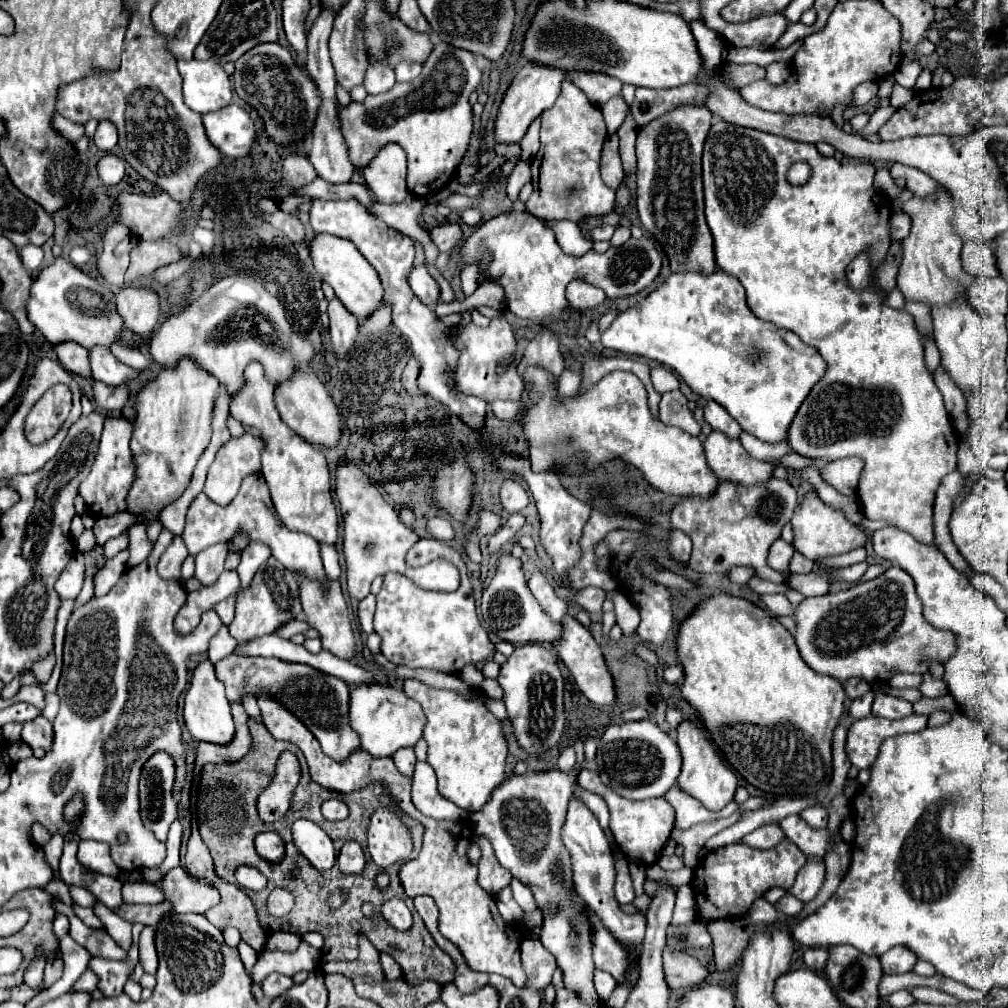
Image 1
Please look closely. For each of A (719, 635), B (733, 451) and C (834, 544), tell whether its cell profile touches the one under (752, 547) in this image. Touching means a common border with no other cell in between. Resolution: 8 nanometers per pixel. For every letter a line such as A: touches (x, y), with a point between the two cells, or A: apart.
A: apart
B: touches (745, 485)
C: touches (805, 557)

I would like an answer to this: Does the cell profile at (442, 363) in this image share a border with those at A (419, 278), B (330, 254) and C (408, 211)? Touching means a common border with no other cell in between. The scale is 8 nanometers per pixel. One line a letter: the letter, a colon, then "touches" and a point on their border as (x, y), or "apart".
A: touches (414, 292)
B: touches (363, 258)
C: touches (389, 225)

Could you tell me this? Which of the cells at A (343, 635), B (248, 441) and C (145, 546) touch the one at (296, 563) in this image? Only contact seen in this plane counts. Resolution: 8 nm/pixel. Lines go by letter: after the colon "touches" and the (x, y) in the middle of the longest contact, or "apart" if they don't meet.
A: touches (318, 583)
B: touches (234, 496)
C: apart

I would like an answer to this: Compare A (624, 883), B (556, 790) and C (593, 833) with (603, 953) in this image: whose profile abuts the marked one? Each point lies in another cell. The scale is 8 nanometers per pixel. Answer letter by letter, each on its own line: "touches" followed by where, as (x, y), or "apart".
A: apart
B: touches (592, 937)
C: touches (611, 934)

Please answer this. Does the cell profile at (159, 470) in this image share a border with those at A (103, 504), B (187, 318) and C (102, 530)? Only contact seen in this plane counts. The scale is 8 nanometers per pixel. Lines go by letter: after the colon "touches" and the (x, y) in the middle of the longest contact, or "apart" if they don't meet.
A: touches (134, 465)
B: touches (196, 365)
C: touches (134, 513)

